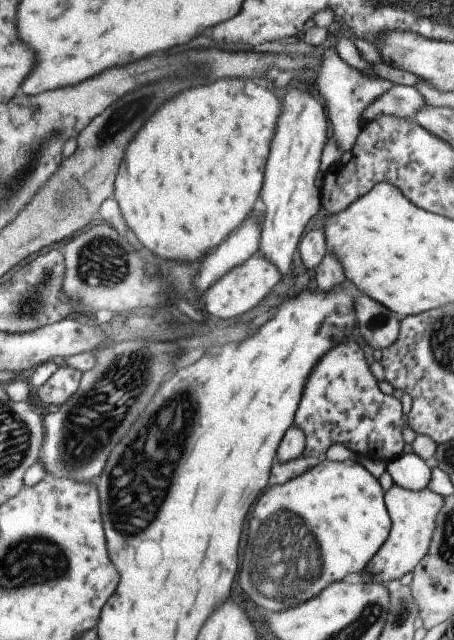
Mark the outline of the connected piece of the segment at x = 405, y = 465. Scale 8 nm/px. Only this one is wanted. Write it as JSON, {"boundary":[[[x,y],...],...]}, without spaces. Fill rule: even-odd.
{"boundary":[[[401,453],[384,464],[386,473],[392,477],[392,483],[402,489],[421,490],[430,481],[432,469],[414,453]]]}

